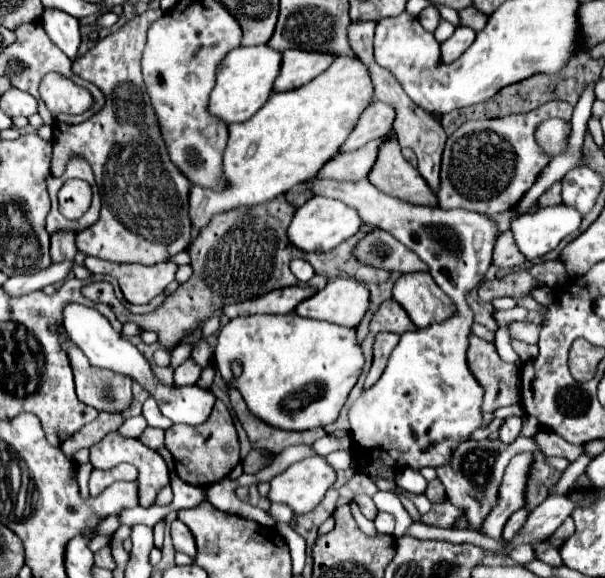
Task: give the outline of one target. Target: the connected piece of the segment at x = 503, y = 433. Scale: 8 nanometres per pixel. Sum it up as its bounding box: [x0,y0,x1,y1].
[500,418,522,444]

